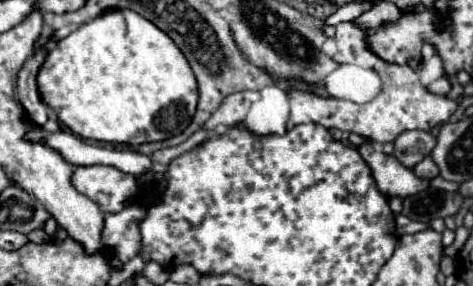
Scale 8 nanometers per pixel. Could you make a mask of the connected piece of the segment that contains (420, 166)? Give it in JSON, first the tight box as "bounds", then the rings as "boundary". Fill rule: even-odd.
{"bounds":[412,156,438,180],"boundary":[[[426,156],[422,162],[418,162],[412,170],[414,170],[414,174],[418,174],[418,178],[426,178],[426,180],[438,176],[438,166],[432,162],[430,156]]]}

